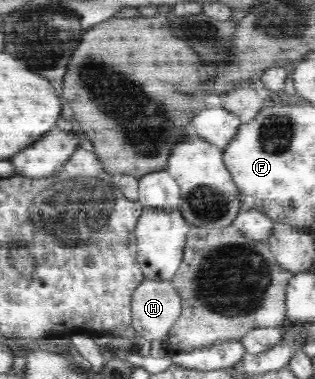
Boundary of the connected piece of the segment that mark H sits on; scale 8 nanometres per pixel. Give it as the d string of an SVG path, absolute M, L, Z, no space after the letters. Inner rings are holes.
M144 278L131 299L131 326L136 336L150 342L166 340L183 309L172 281Z

